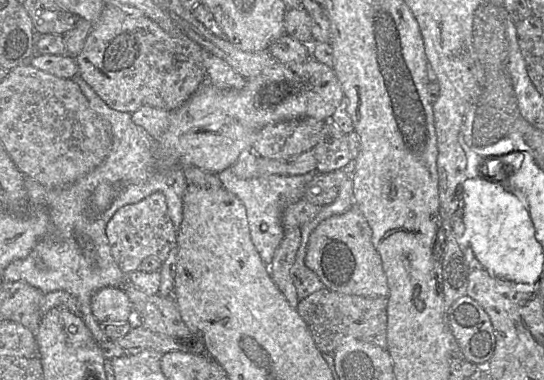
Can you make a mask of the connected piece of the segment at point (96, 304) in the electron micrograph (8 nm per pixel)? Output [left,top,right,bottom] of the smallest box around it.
[90,286,137,326]

